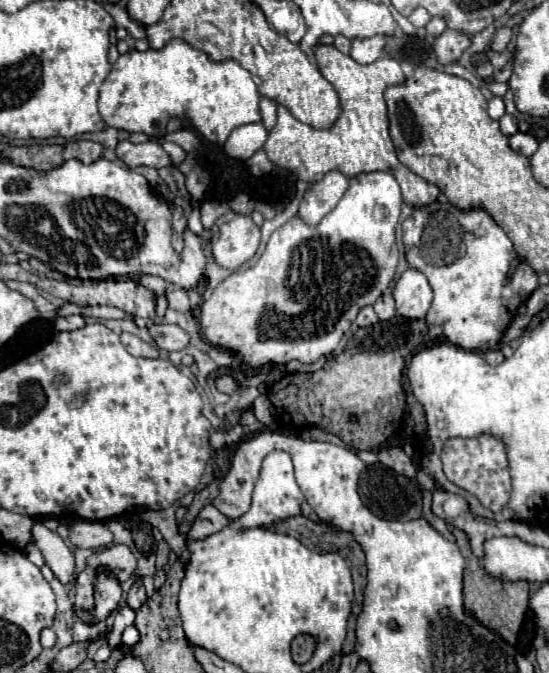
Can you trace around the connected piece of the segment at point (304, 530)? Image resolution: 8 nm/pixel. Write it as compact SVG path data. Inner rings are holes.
M293 516L293 518L285 518L285 520L279 520L279 522L273 522L273 532L281 532L285 536L293 536L297 540L301 540L307 548L315 548L317 552L337 552L345 558L345 562L349 564L351 568L351 574L353 574L353 582L355 582L355 600L353 600L353 614L357 616L361 612L361 606L363 606L363 590L367 586L367 566L365 566L365 552L361 548L361 544L353 538L351 532L345 532L345 530L339 530L327 522L313 522L305 516Z

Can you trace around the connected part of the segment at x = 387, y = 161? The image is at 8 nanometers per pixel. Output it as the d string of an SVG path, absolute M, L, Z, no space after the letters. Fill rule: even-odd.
M325 44L315 46L313 54L321 74L333 84L333 88L339 94L341 114L331 128L315 130L313 126L305 126L303 122L293 118L293 114L285 106L279 106L277 124L269 132L269 138L263 146L269 160L285 170L291 170L303 182L317 182L331 170L339 170L349 178L361 172L375 172L375 170L391 172L399 182L403 200L407 204L411 206L433 204L437 200L439 188L435 184L425 182L421 176L417 176L397 160L395 146L389 136L389 120L387 120L383 90L387 86L401 84L405 80L399 62L389 56L383 56L373 64L363 66L357 64L351 56L341 54L335 46L325 46Z

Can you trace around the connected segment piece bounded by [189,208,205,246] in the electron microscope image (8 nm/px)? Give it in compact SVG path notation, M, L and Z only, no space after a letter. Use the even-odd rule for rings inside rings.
M193 208L193 212L191 212L191 218L189 218L189 230L201 240L201 244L205 246L205 240L201 238L201 234L203 234L203 224L201 224L201 220L199 220L199 208Z

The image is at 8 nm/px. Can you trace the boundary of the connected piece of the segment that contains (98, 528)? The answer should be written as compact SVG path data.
M79 520L69 528L69 540L77 548L101 548L113 542L113 534L103 521Z

